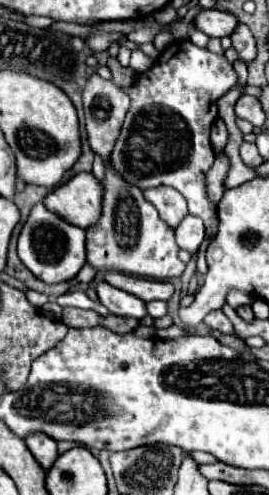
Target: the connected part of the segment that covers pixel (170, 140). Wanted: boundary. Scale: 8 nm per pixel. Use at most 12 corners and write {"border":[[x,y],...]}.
{"border":[[175,40],[125,88],[109,156],[141,190],[179,190],[215,238],[205,174],[225,56]]}

